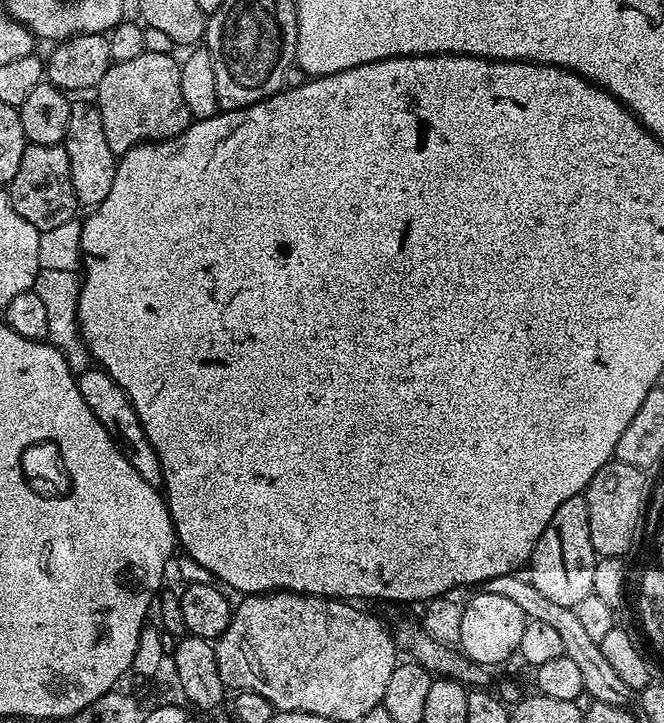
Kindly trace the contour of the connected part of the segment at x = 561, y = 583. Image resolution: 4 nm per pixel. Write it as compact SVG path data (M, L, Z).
M583 495L566 498L566 502L558 506L554 518L550 518L550 526L542 530L542 538L538 538L534 546L530 579L545 598L550 598L558 606L576 609L582 598L592 595L597 559L590 542L590 510L587 502Z

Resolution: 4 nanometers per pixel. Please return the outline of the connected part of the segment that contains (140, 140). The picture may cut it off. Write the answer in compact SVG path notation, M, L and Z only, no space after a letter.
M143 52L138 54L138 58L133 58L131 62L118 62L109 66L106 74L100 83L94 89L94 103L99 108L102 114L102 130L106 130L106 142L110 142L110 150L117 154L123 154L131 150L134 146L139 144L146 144L153 140L169 140L178 134L182 134L182 130L186 130L189 124L192 123L193 118L186 110L186 101L182 99L182 78L180 77L180 60L172 54L154 54L153 52Z

